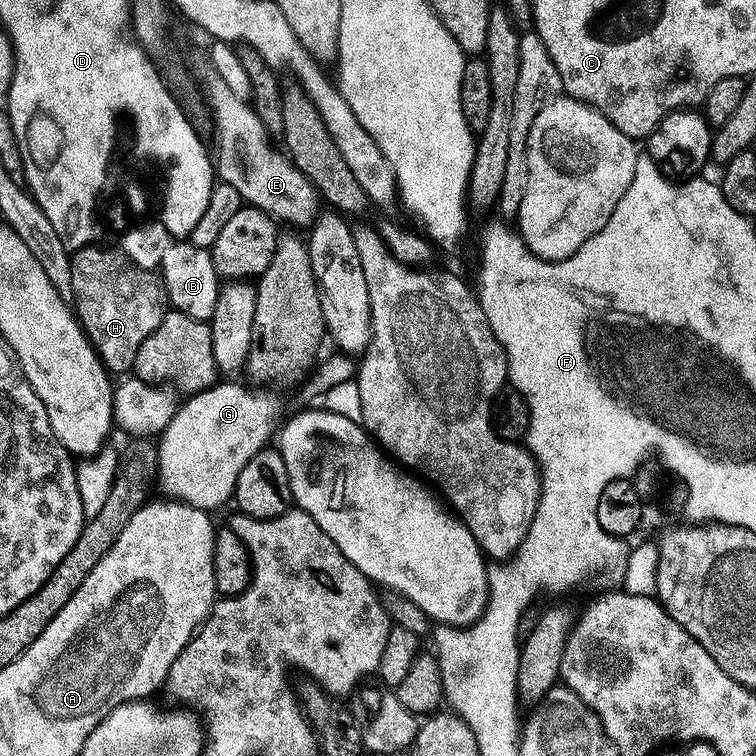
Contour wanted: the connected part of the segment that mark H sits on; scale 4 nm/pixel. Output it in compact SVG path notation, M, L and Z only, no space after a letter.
M94 244L86 245L71 255L70 277L72 308L81 328L106 370L120 376L131 371L142 342L161 325L168 301L161 277L155 271L133 264L120 266L121 257L115 254L103 252Z

